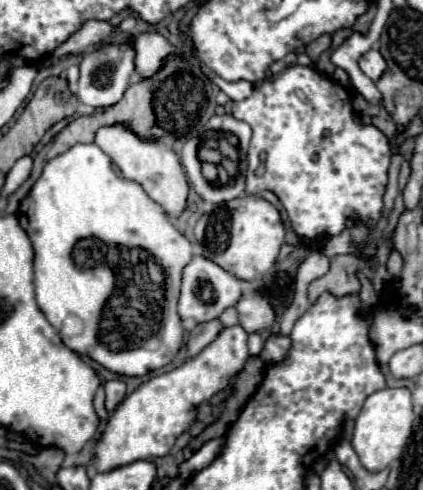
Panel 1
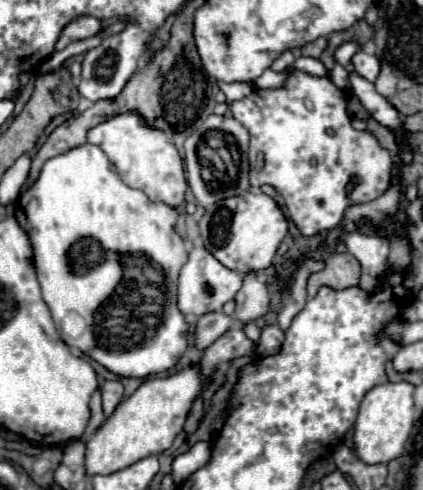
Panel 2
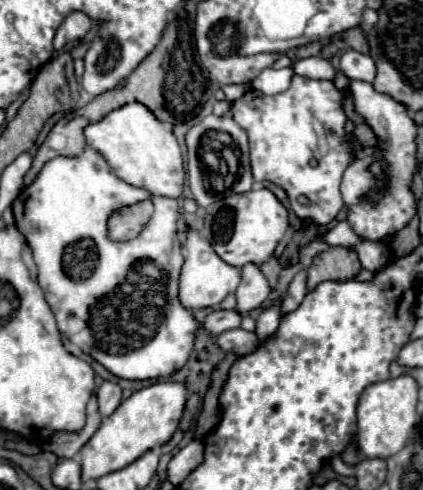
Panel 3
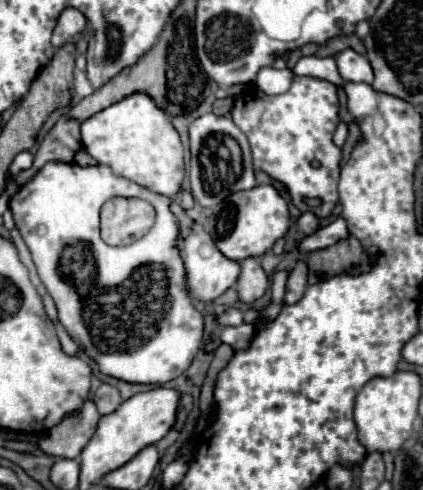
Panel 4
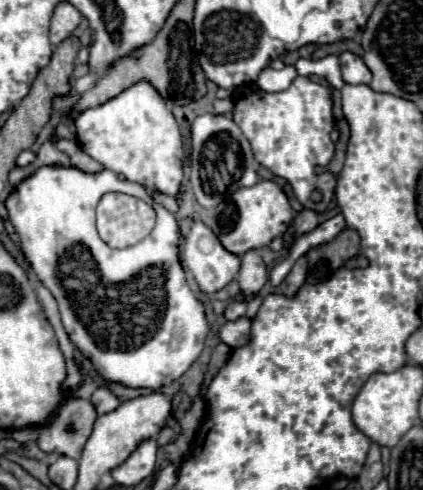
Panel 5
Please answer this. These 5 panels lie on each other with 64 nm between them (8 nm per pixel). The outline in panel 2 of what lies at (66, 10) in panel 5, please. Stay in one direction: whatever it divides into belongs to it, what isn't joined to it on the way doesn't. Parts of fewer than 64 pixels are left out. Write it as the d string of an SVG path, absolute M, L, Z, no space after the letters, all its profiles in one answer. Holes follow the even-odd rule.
M80 16L76 18L72 24L68 24L56 44L56 50L64 50L70 42L76 40L84 40L84 38L92 38L102 30L102 22L98 18L92 16Z

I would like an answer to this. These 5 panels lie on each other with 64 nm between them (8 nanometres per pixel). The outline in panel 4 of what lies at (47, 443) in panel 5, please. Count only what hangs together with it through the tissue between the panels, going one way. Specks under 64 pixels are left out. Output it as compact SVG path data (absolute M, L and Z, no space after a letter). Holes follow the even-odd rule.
M86 400L78 416L68 416L56 428L50 428L44 438L40 438L40 450L58 458L78 458L96 432L98 422L100 414L94 400Z

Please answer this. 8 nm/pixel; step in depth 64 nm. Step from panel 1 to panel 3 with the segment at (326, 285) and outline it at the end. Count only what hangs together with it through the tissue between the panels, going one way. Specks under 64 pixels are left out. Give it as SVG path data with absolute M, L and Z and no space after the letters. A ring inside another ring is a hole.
M334 246L320 256L314 258L312 266L308 268L308 290L314 290L320 282L334 280L334 282L348 282L360 272L360 262L356 252Z

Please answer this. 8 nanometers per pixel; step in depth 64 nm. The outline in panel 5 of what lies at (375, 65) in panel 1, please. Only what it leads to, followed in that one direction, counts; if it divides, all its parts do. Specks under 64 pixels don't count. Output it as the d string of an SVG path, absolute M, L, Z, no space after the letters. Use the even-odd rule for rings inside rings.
M352 52L340 54L340 68L344 82L348 84L370 84L372 80L372 72L364 64L364 60Z

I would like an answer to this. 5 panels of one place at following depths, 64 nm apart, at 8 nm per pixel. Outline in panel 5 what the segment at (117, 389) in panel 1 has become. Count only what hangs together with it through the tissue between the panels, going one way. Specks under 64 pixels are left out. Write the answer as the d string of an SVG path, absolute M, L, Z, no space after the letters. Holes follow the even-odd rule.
M100 386L92 394L92 404L94 404L98 414L108 414L108 412L112 412L112 410L116 410L120 406L120 400L106 386Z

